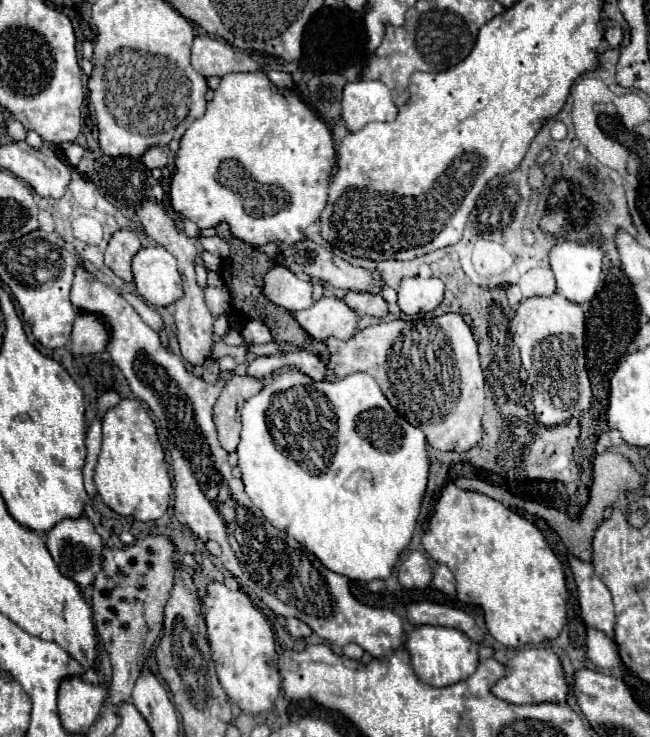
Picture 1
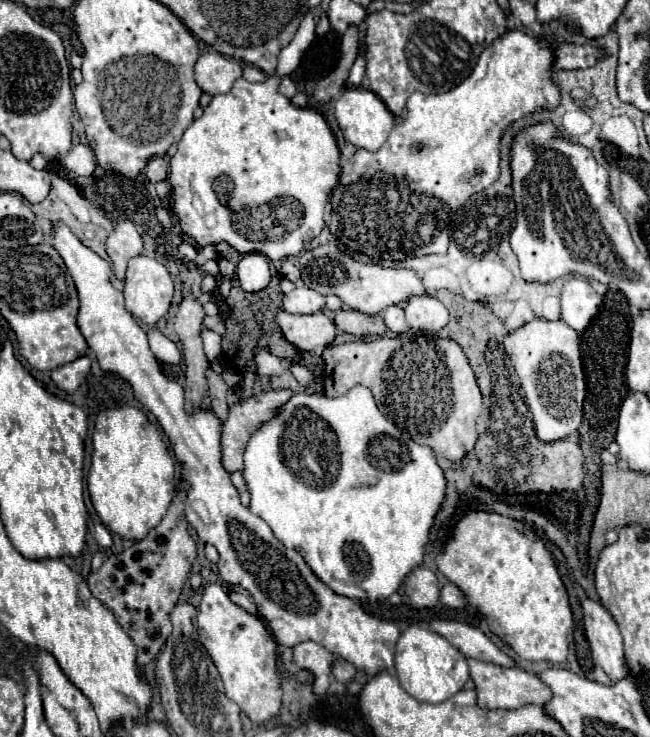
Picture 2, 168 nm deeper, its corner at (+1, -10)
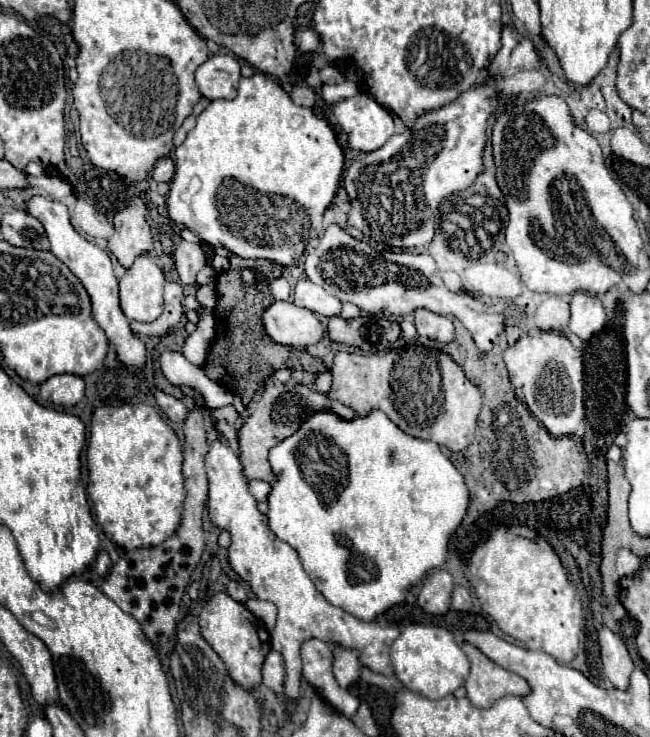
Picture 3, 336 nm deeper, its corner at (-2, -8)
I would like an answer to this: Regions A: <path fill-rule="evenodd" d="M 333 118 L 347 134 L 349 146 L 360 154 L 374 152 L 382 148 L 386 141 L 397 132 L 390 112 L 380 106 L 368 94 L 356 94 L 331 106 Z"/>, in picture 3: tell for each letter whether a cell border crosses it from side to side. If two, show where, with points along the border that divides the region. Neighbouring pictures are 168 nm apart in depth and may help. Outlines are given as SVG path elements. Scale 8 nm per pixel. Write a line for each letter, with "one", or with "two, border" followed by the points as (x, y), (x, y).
A: one

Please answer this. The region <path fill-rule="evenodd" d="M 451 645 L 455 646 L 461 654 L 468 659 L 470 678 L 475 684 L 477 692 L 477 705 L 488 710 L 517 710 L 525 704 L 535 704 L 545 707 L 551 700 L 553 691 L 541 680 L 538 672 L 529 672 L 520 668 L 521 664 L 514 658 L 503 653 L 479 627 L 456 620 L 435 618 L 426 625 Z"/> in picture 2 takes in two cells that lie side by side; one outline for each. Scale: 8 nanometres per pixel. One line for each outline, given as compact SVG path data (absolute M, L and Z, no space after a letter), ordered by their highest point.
M435 618L426 625L451 645L455 646L467 659L493 662L499 666L515 667L517 660L503 653L479 627L456 620Z
M468 659L470 678L477 692L477 705L488 710L517 710L525 704L545 707L545 704L551 700L553 691L539 678L537 671L533 674L520 666L521 664L518 663L515 667L505 667L493 662Z

